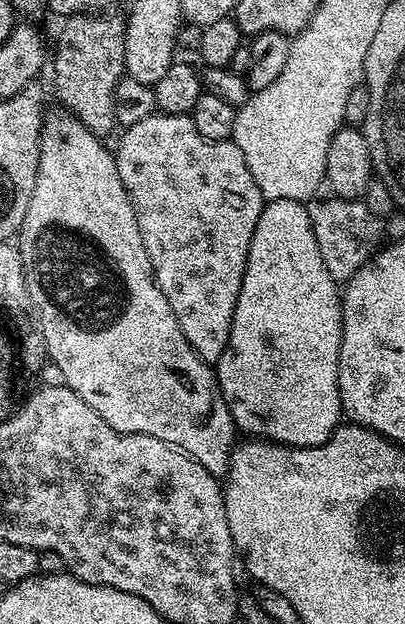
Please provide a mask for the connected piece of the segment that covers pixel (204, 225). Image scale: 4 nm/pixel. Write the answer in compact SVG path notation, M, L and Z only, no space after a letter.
M155 112L148 118L136 122L136 126L122 128L122 137L118 140L118 148L113 149L116 170L120 174L120 182L130 191L130 200L134 203L134 213L140 226L140 234L144 238L144 250L148 250L148 258L152 262L152 270L160 290L164 290L164 298L168 298L168 306L172 306L172 314L176 314L176 322L180 322L180 330L184 330L184 338L196 350L196 354L207 364L217 365L230 341L232 318L236 310L236 302L240 298L240 286L244 282L244 270L248 262L248 250L252 242L252 234L256 230L256 222L260 222L263 199L252 174L248 170L248 162L244 162L244 154L230 140L209 140L196 130L189 114L181 116L171 112Z

